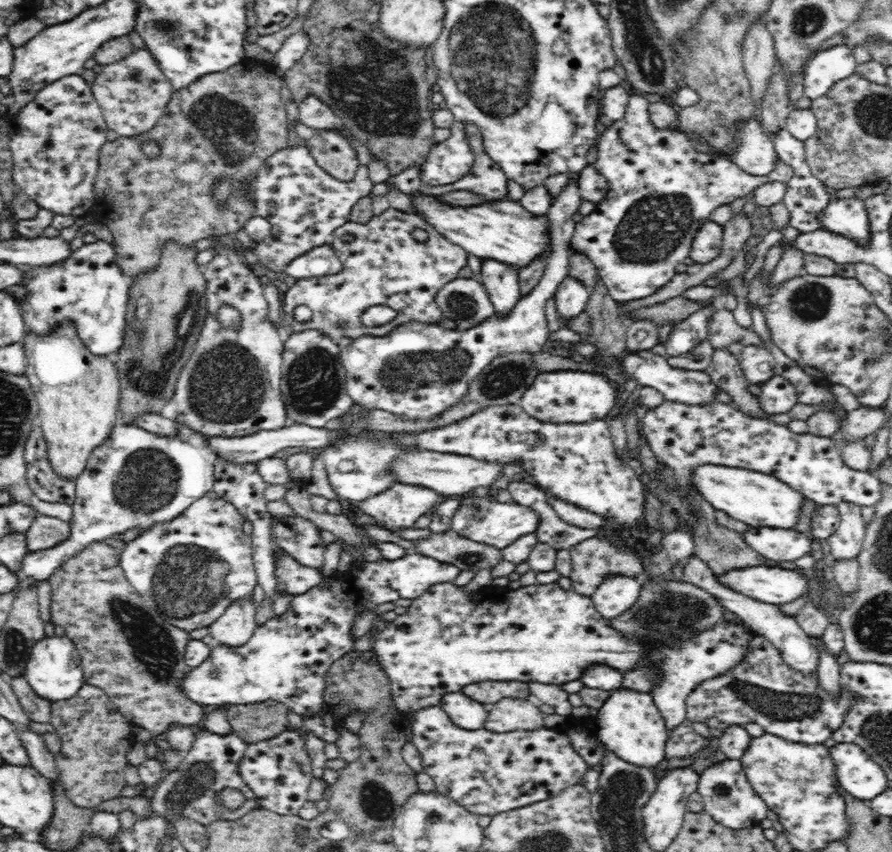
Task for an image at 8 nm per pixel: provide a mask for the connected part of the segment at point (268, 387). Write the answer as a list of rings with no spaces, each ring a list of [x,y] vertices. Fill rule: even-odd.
[[[216,241],[211,244],[211,247],[214,248],[216,255],[202,267],[208,286],[206,292],[208,310],[206,310],[204,328],[201,329],[194,345],[194,351],[190,354],[188,362],[184,364],[175,384],[173,399],[178,406],[176,422],[192,428],[192,431],[206,438],[242,438],[259,431],[276,431],[285,428],[289,424],[289,419],[280,388],[284,344],[279,337],[278,328],[268,319],[270,305],[264,298],[262,279],[251,271],[243,256],[236,253],[233,246]],[[225,305],[232,305],[240,313],[238,330],[225,328],[217,320],[220,307]]]

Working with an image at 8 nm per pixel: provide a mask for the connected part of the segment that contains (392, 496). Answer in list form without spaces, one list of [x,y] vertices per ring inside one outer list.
[[[397,482],[392,488],[355,503],[377,524],[393,533],[394,529],[413,528],[414,522],[438,502],[440,495],[431,488]]]

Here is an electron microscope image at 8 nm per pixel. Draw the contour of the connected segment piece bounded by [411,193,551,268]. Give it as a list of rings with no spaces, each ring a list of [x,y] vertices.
[[[411,194],[415,201],[415,208],[445,239],[462,247],[467,253],[480,260],[499,260],[504,264],[511,264],[524,268],[538,256],[550,254],[550,240],[548,236],[550,220],[547,215],[536,216],[524,209],[519,201],[504,199],[490,201],[472,207],[452,208],[442,204],[438,196],[429,194]]]

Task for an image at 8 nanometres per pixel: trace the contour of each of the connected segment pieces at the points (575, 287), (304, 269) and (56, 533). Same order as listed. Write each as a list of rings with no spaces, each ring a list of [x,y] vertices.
[[[568,275],[556,289],[553,297],[560,318],[566,319],[568,323],[585,311],[591,292],[590,288]]]
[[[322,245],[286,264],[285,271],[296,279],[309,279],[336,274],[342,267],[336,251],[330,245]]]
[[[38,515],[25,533],[28,551],[36,552],[68,540],[70,525],[59,518]]]

